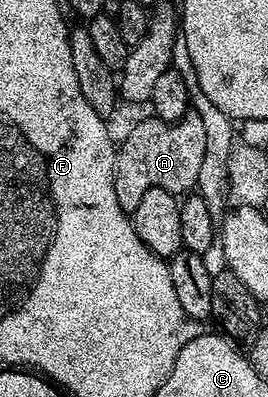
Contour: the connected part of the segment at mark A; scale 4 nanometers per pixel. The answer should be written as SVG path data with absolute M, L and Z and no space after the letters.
M194 111L177 121L160 121L152 115L146 117L146 121L139 122L126 135L125 142L122 145L120 142L115 149L115 197L125 211L139 207L139 199L143 199L144 193L151 191L151 187L163 187L178 195L188 194L197 184L203 155L206 154L206 132L202 120Z

